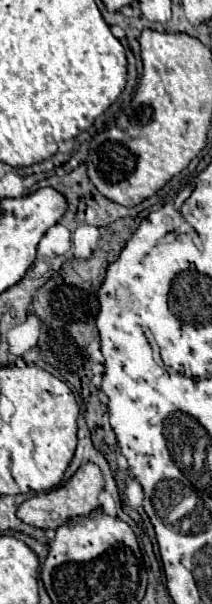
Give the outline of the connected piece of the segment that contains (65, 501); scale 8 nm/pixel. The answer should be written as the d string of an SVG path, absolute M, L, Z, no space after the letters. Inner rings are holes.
M84 463L80 465L80 469L60 487L48 491L48 493L40 493L34 495L30 499L26 499L20 507L18 507L18 519L22 519L24 523L38 527L38 529L58 529L62 523L66 523L72 517L78 515L88 515L98 507L98 493L104 487L104 479L100 469L94 463Z

